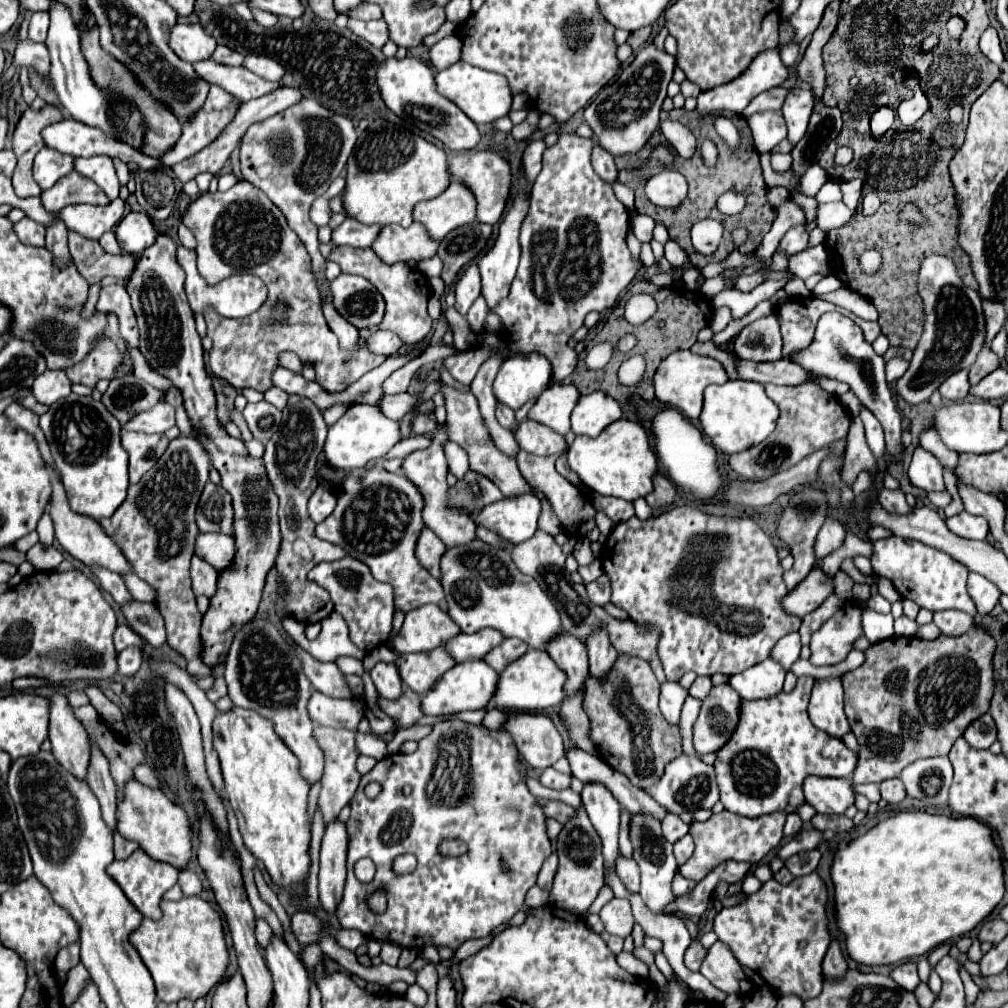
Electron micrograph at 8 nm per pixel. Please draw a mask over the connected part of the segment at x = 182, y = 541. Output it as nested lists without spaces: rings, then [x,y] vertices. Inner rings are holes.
[[[176,437],[170,441],[158,465],[152,467],[136,485],[128,487],[128,497],[120,505],[120,511],[110,519],[100,519],[106,535],[122,549],[124,557],[132,565],[132,571],[156,589],[156,605],[164,617],[168,643],[176,645],[188,661],[188,671],[194,675],[208,675],[212,669],[200,663],[200,623],[202,615],[196,607],[196,597],[190,589],[190,559],[194,555],[194,539],[198,527],[194,511],[200,493],[208,481],[210,459],[202,443],[196,437]]]

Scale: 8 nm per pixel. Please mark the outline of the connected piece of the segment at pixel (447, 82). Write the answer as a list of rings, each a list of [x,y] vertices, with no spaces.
[[[458,61],[436,73],[436,91],[440,91],[440,95],[456,103],[478,125],[492,123],[494,119],[508,115],[510,103],[512,103],[510,87],[504,75],[490,73],[480,67],[472,67],[470,63],[464,63],[464,61]]]

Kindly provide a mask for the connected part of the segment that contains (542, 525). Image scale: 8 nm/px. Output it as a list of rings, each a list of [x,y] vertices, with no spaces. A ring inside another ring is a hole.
[[[536,491],[536,495],[542,499],[542,515],[540,515],[540,521],[538,521],[538,529],[540,529],[540,531],[544,531],[544,533],[548,533],[548,535],[552,535],[552,537],[556,537],[558,533],[562,533],[560,521],[556,519],[556,515],[554,515],[552,507],[546,503],[544,495],[540,495],[538,491]]]

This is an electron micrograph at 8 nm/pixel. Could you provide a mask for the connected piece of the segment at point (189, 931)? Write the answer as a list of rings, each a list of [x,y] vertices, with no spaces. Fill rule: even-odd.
[[[182,897],[180,901],[168,901],[162,919],[142,919],[140,927],[130,933],[130,941],[154,977],[158,999],[166,1003],[176,1003],[182,997],[188,997],[192,1001],[204,997],[222,979],[228,965],[228,951],[222,935],[220,915],[200,897]]]

